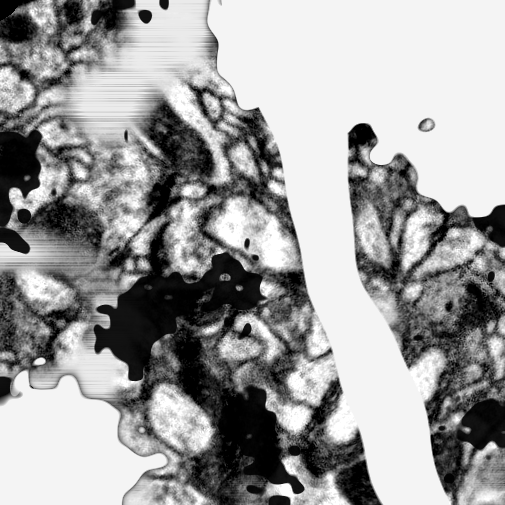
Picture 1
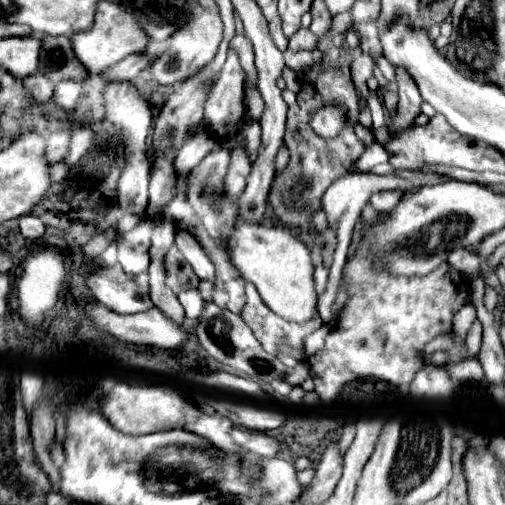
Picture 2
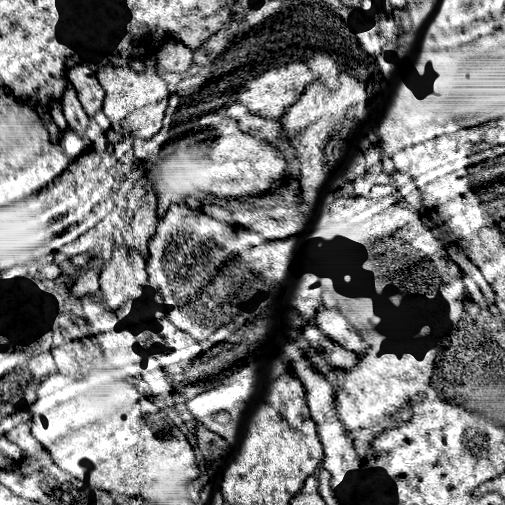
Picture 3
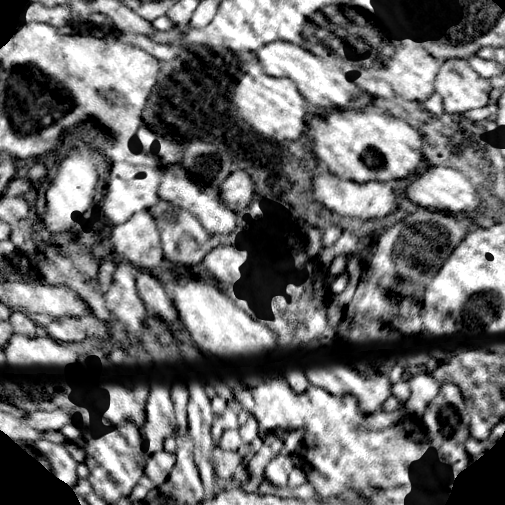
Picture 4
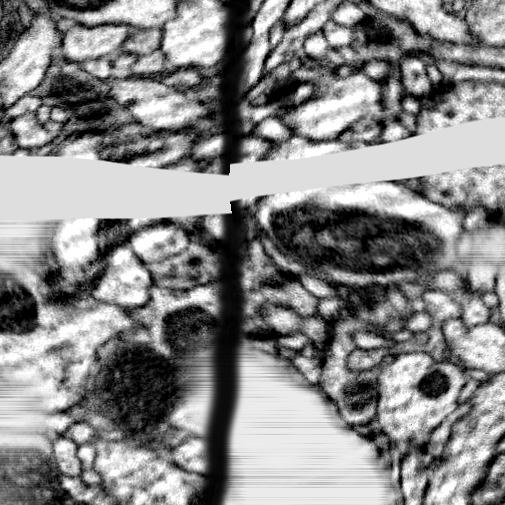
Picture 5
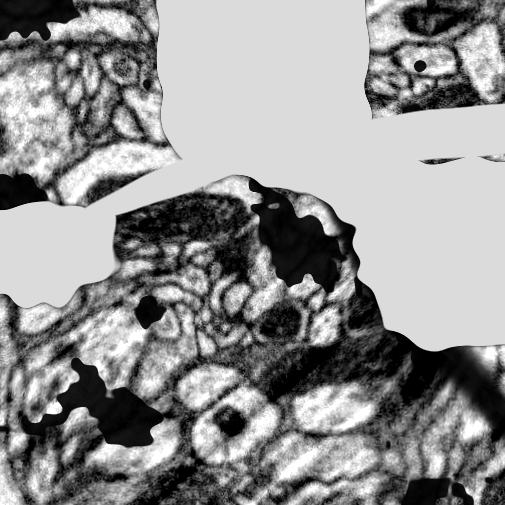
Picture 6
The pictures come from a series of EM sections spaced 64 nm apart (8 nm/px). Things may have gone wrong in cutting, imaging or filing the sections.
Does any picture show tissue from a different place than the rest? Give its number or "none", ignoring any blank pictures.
3

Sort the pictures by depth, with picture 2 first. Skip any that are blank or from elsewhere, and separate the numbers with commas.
2, 1, 4, 5, 6

